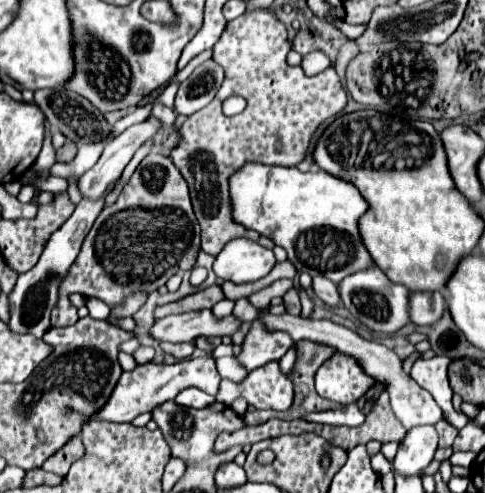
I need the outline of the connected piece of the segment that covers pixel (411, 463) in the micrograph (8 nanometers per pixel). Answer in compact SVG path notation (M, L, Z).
M415 426L399 442L395 470L403 476L419 476L429 466L437 450L437 432L433 426Z

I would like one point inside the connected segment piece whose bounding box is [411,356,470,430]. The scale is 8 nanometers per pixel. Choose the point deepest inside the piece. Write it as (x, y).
(432, 374)

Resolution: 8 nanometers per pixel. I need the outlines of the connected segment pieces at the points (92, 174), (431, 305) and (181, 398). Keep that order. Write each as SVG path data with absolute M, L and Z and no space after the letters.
M149 116L141 124L127 128L123 134L119 134L115 140L111 140L105 146L99 162L79 178L81 194L91 200L97 200L105 192L105 188L121 176L121 172L125 170L125 166L129 164L129 160L133 158L137 148L145 140L153 138L161 130L161 126L163 126L163 122L159 118Z
M411 292L409 294L409 316L413 324L429 326L443 316L445 302L441 292Z
M189 388L189 390L181 392L181 394L175 398L175 402L177 402L179 406L205 408L205 406L209 406L209 404L213 404L213 402L215 402L215 396L209 396L209 394L201 392L199 388Z

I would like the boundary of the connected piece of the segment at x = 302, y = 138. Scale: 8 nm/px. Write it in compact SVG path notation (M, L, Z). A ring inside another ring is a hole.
M257 8L241 18L227 22L227 28L219 42L213 48L213 58L225 68L225 82L219 88L217 96L211 100L209 106L191 114L183 126L179 128L179 144L171 150L171 160L183 174L185 182L189 184L191 202L195 216L201 226L201 250L215 256L221 248L235 238L249 238L265 248L273 248L273 240L263 238L261 234L243 228L231 220L231 206L229 206L229 176L235 174L247 162L261 162L261 164L277 164L277 166L297 166L309 148L313 132L319 128L321 122L335 118L347 104L347 92L335 74L333 68L323 70L319 76L305 76L301 66L289 66L287 54L291 44L287 40L285 24L271 12L271 8ZM239 94L247 100L247 108L233 118L223 116L221 104L227 96Z

